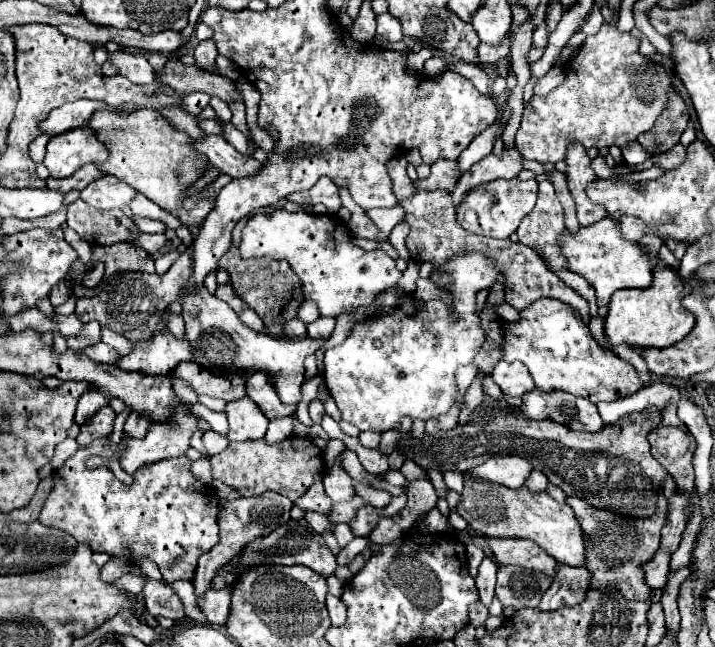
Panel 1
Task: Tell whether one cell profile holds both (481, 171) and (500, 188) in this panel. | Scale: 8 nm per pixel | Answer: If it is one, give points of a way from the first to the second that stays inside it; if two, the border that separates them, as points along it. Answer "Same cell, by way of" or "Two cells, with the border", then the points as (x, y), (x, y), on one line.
Two cells, with the border (456, 206), (476, 186), (494, 181), (495, 179), (509, 180), (517, 178)

